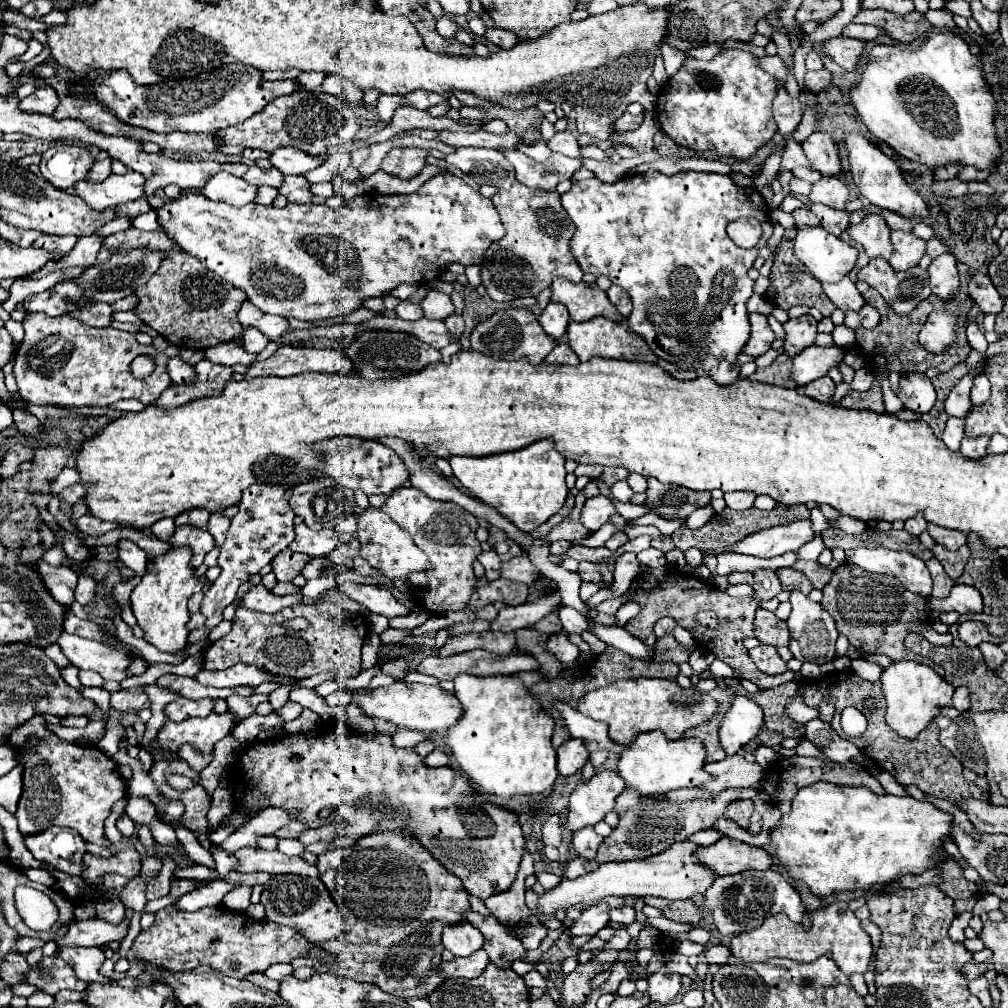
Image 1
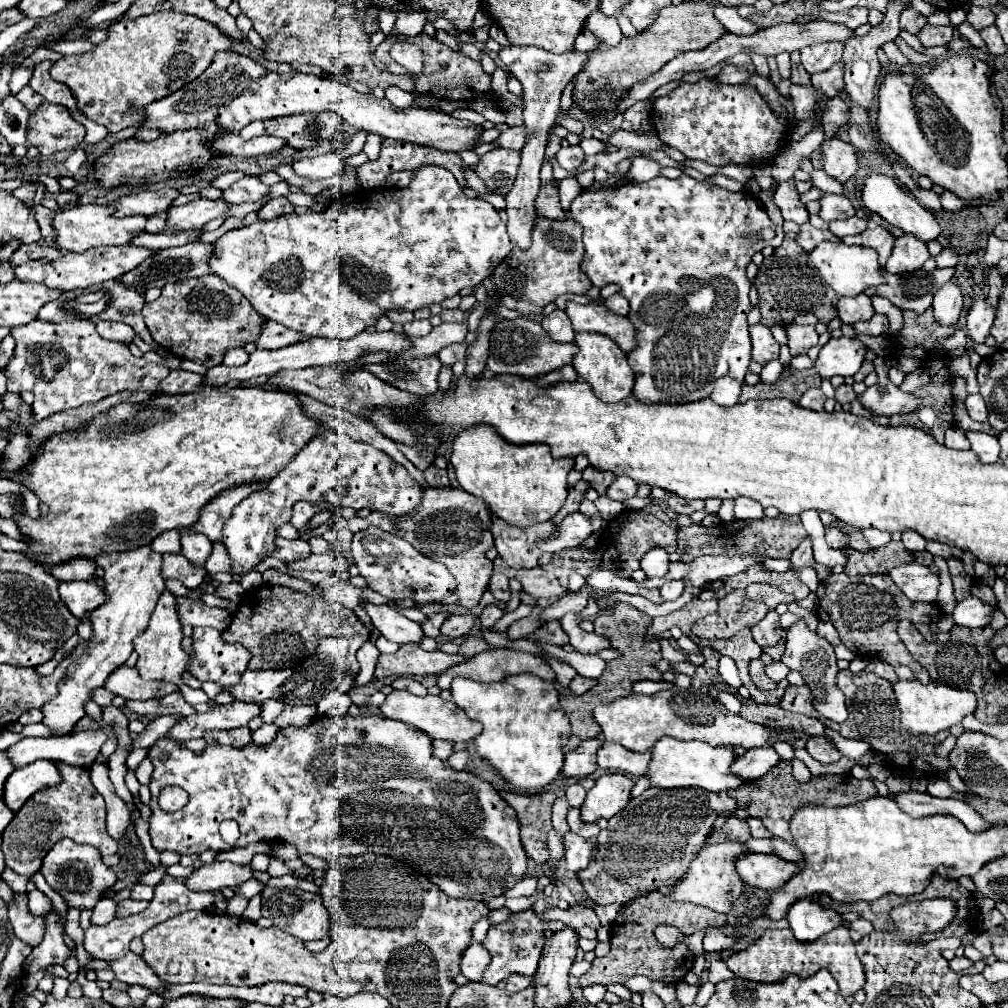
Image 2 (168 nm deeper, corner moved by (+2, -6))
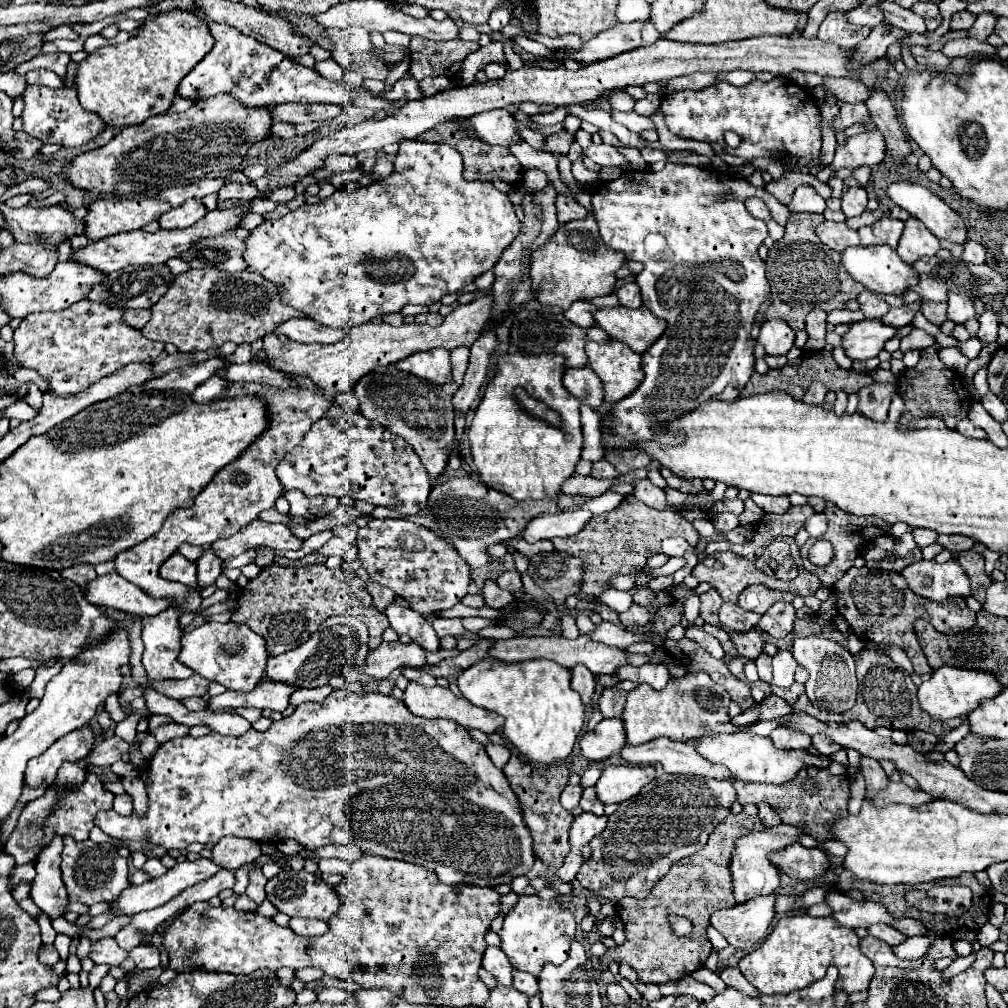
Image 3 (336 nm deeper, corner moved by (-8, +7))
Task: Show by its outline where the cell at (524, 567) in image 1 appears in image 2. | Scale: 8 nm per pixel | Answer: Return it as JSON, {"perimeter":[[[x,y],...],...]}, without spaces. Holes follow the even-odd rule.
{"perimeter":[[[536,567],[532,571],[522,571],[522,575],[518,579],[522,583],[522,589],[526,593],[530,593],[532,597],[546,599],[546,597],[560,597],[560,595],[564,595],[564,589],[560,587],[556,575],[554,573],[546,573],[540,567]]]}

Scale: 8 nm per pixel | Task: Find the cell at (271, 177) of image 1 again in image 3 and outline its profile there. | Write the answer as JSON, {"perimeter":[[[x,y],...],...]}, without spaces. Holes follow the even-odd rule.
{"perimeter":[[[230,182],[230,184],[224,184],[220,190],[218,190],[218,198],[220,200],[228,200],[228,198],[240,198],[240,200],[252,200],[260,194],[260,190],[252,184],[252,182]]]}

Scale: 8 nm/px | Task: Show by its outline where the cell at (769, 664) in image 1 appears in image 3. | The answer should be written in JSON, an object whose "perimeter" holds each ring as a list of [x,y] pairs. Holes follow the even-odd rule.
{"perimeter":[[[760,654],[756,660],[754,660],[754,664],[756,664],[756,668],[758,668],[758,674],[760,674],[760,680],[762,682],[772,682],[772,666],[770,666],[770,660],[772,658],[768,658],[768,654]]]}

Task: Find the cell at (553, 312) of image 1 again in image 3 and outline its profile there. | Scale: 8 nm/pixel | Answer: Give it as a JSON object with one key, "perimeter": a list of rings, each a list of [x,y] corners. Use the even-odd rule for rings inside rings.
{"perimeter":[[[580,300],[580,302],[574,302],[574,304],[564,312],[564,316],[566,316],[572,324],[576,324],[576,326],[590,328],[590,326],[596,324],[594,318],[592,318],[592,312],[594,312],[594,310],[596,310],[596,306]]]}

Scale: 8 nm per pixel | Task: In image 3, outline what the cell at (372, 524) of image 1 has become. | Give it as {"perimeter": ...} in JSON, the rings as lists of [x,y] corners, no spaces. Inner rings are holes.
{"perimeter":[[[368,520],[368,524],[358,530],[358,550],[358,558],[368,570],[370,580],[380,582],[394,590],[394,594],[406,598],[420,614],[452,608],[468,594],[470,566],[450,542],[410,520]]]}

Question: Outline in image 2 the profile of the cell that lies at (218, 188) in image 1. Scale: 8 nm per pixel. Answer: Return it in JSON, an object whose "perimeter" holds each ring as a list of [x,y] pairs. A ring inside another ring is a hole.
{"perimeter":[[[198,199],[184,207],[172,207],[166,215],[166,225],[176,231],[188,231],[188,229],[202,229],[208,221],[214,217],[220,217],[228,211],[228,203],[224,199],[210,201],[210,199]]]}

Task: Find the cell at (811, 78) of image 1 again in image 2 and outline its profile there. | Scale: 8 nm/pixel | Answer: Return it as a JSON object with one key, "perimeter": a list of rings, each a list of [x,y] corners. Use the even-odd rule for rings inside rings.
{"perimeter":[[[844,61],[832,65],[828,71],[812,75],[812,85],[816,89],[820,89],[822,93],[826,93],[828,97],[836,97],[840,93],[840,89],[844,87],[842,75],[844,75]]]}

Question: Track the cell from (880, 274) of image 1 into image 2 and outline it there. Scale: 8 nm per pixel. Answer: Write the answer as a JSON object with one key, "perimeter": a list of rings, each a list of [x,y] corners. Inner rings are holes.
{"perimeter":[[[920,269],[906,275],[888,275],[884,271],[884,277],[886,285],[878,287],[878,293],[882,297],[886,297],[900,309],[924,313],[932,305],[932,297],[940,289],[940,285],[952,281],[954,269],[934,269],[930,273]]]}

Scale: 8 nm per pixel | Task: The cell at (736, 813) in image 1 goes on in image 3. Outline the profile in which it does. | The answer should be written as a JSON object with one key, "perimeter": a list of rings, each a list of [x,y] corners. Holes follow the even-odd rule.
{"perimeter":[[[746,812],[726,816],[710,834],[708,844],[694,856],[672,864],[670,872],[652,888],[652,892],[646,898],[638,900],[628,896],[616,902],[616,914],[624,922],[626,932],[626,940],[624,944],[620,944],[624,946],[624,954],[620,954],[614,948],[608,948],[608,952],[600,958],[600,966],[608,970],[610,962],[628,964],[636,970],[638,980],[644,984],[676,982],[686,974],[692,974],[694,970],[702,968],[712,950],[712,944],[706,936],[712,912],[720,908],[732,908],[736,904],[730,888],[730,872],[726,868],[726,864],[730,862],[730,848],[732,848],[732,844],[728,842],[732,842],[734,836],[744,836],[746,832],[756,832],[762,828],[764,824],[758,816],[748,816]],[[670,912],[684,914],[688,916],[688,920],[692,920],[694,930],[688,938],[678,938],[672,932],[666,918]]]}

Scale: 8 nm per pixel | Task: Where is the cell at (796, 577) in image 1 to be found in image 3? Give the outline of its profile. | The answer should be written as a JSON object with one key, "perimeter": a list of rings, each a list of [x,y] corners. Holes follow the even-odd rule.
{"perimeter":[[[754,584],[754,586],[742,590],[742,594],[738,598],[738,604],[744,610],[752,610],[752,612],[764,614],[778,600],[792,602],[794,594],[792,592],[782,592],[782,590],[772,590],[772,588],[764,586],[764,584]]]}

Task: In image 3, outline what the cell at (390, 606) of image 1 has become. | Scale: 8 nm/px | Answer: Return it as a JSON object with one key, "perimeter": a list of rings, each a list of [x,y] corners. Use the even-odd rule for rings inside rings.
{"perimeter":[[[392,602],[386,606],[384,614],[388,616],[390,626],[398,634],[408,634],[412,638],[412,642],[420,644],[428,652],[436,652],[440,648],[440,642],[438,642],[438,636],[436,636],[432,624],[420,612],[414,612],[412,608],[404,608],[404,606]]]}

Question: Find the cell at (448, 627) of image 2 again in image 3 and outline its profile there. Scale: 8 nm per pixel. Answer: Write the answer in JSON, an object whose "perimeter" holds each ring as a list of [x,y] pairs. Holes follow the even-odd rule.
{"perimeter":[[[434,618],[430,620],[432,628],[436,630],[436,634],[442,636],[462,636],[464,634],[464,626],[462,626],[462,618],[452,618],[452,620],[442,620],[442,618]]]}

